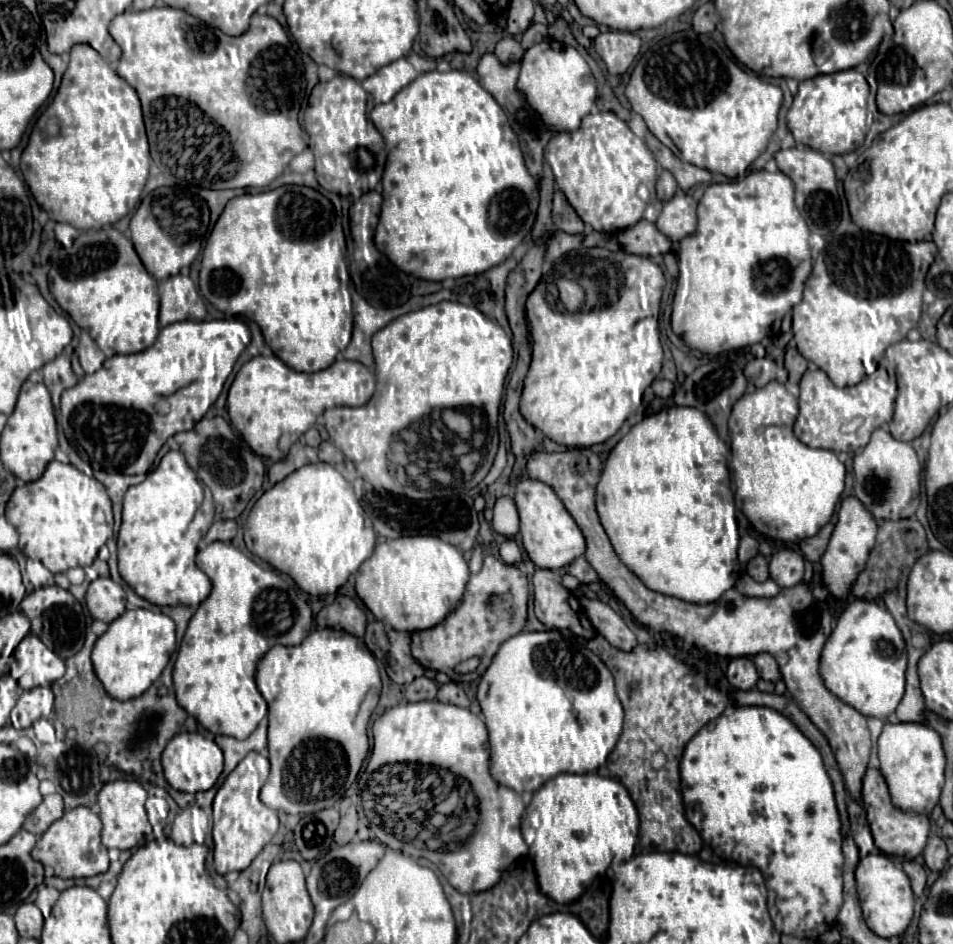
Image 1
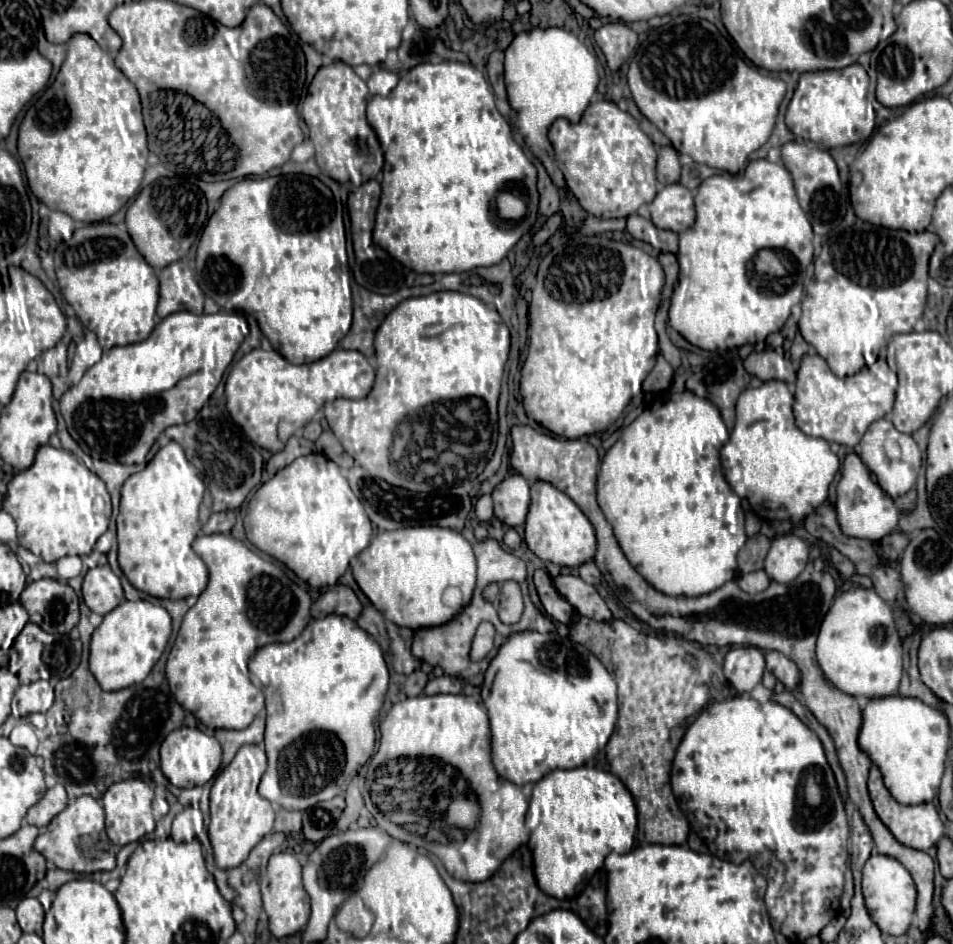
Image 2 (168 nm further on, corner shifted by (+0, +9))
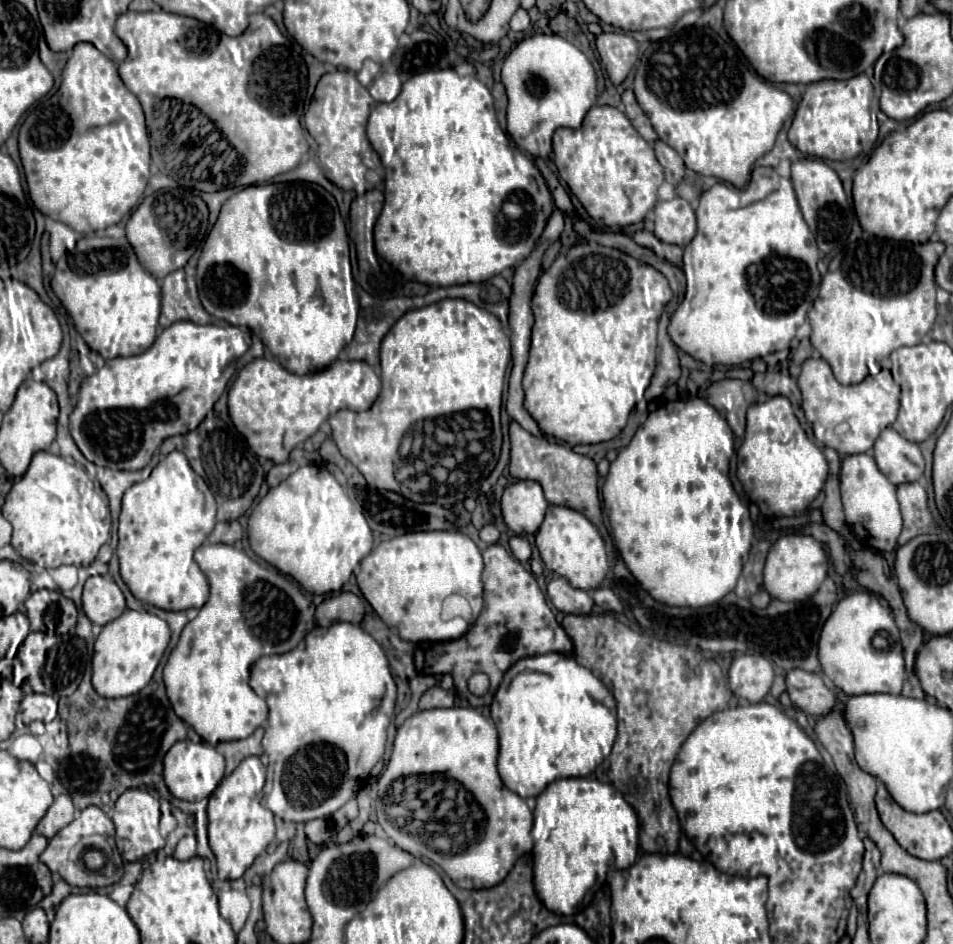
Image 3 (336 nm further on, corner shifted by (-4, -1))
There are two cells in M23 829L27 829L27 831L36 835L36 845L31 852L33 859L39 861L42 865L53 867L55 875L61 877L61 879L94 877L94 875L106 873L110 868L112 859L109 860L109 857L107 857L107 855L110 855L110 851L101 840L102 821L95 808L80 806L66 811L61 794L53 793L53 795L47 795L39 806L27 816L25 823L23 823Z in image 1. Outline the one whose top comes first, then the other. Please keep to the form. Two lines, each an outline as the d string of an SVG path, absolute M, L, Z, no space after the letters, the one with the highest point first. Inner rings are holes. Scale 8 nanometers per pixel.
M60 793L47 795L36 809L30 813L23 823L23 829L27 829L30 833L40 838L55 821L59 820L66 812L64 810L64 800Z
M85 806L75 807L73 810L66 811L43 835L40 835L40 838L36 840L36 845L31 852L31 856L42 865L53 867L55 869L55 875L61 877L61 879L94 877L94 875L106 873L110 868L112 859L109 860L109 857L107 857L107 855L110 855L110 851L103 845L101 832L102 821L97 809Z

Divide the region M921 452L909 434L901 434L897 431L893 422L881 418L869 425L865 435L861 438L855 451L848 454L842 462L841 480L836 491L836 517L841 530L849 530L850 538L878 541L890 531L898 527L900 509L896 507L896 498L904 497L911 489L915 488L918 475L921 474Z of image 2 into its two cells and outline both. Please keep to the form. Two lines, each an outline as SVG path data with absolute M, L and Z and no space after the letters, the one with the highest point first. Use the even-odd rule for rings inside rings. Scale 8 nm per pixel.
M881 418L869 425L865 435L861 438L859 445L855 448L856 454L860 456L866 469L874 476L882 493L891 500L904 497L911 489L915 488L918 475L921 474L921 452L909 434L901 434L897 431L893 422Z
M856 452L845 457L840 473L834 509L841 530L849 530L850 538L878 541L898 527L900 509L896 507L894 500L882 493L874 476L866 469Z

